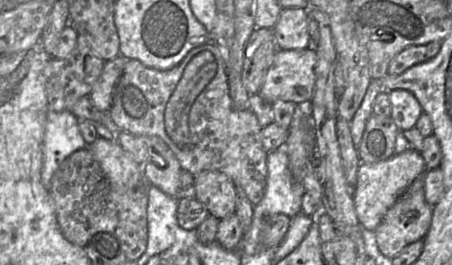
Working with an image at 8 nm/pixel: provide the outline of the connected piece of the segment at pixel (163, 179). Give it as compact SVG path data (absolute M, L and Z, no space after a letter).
M175 155L166 162L165 167L160 167L154 162L141 166L148 184L157 187L169 196L178 197L182 168Z

